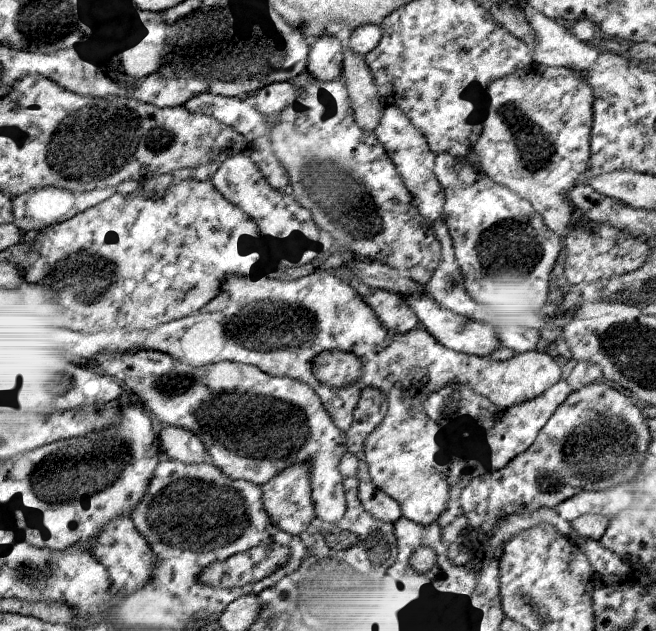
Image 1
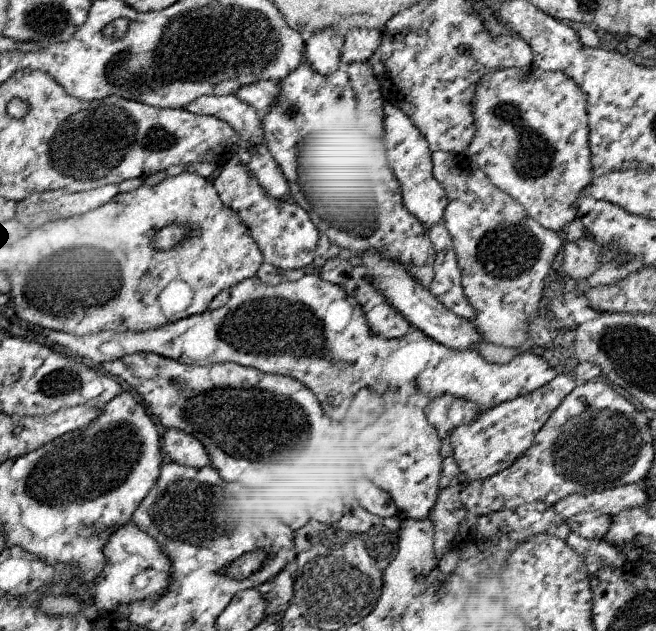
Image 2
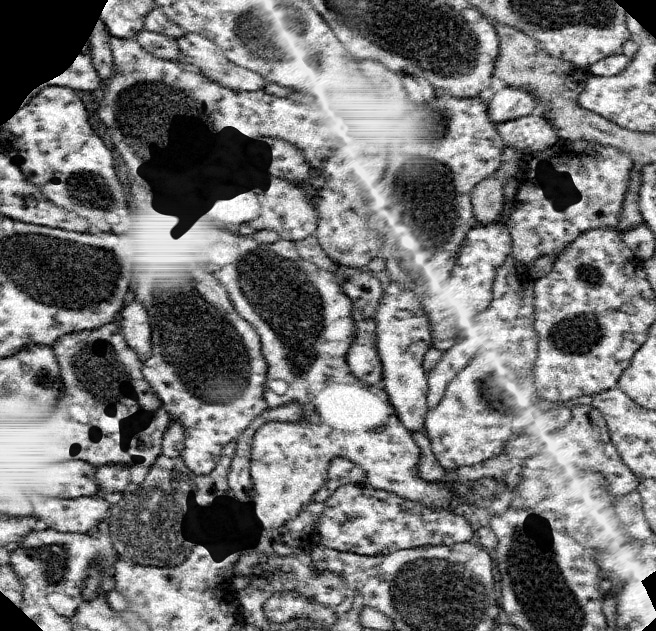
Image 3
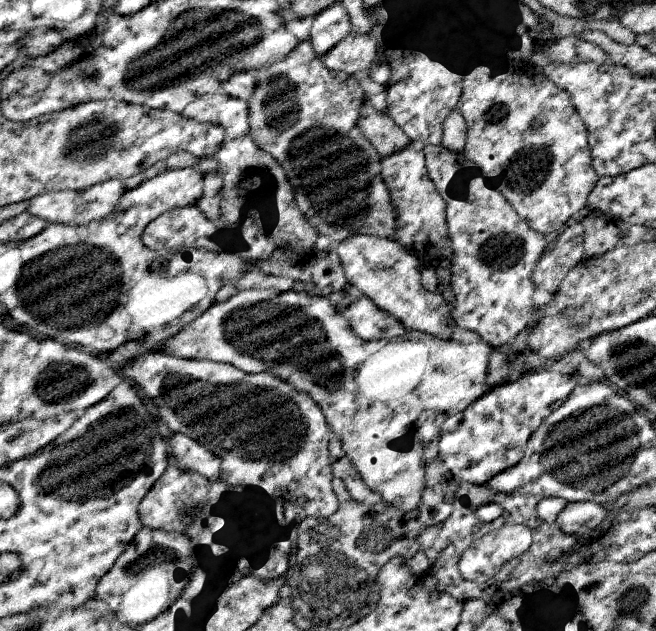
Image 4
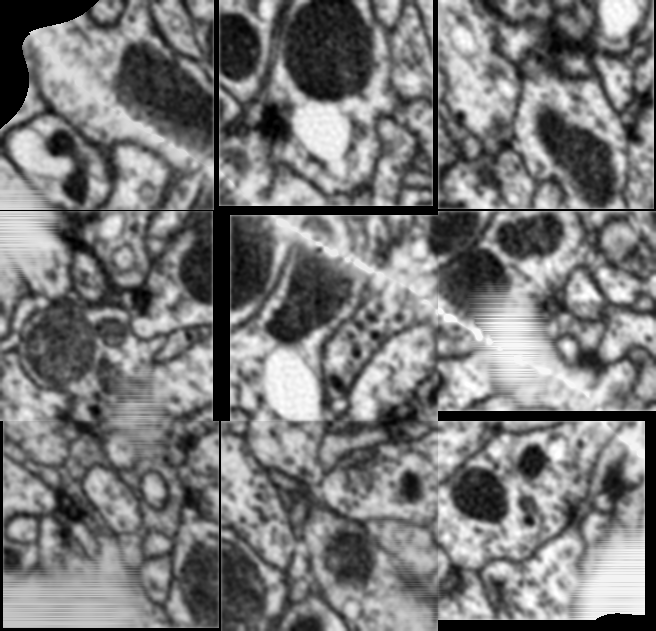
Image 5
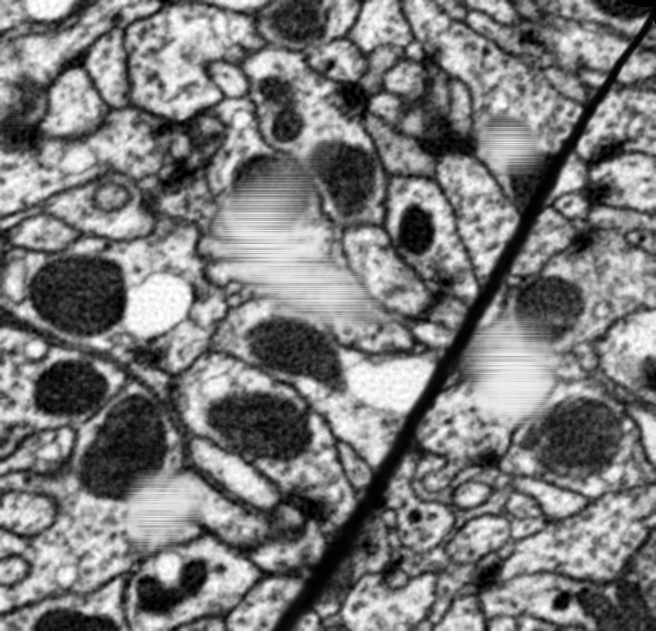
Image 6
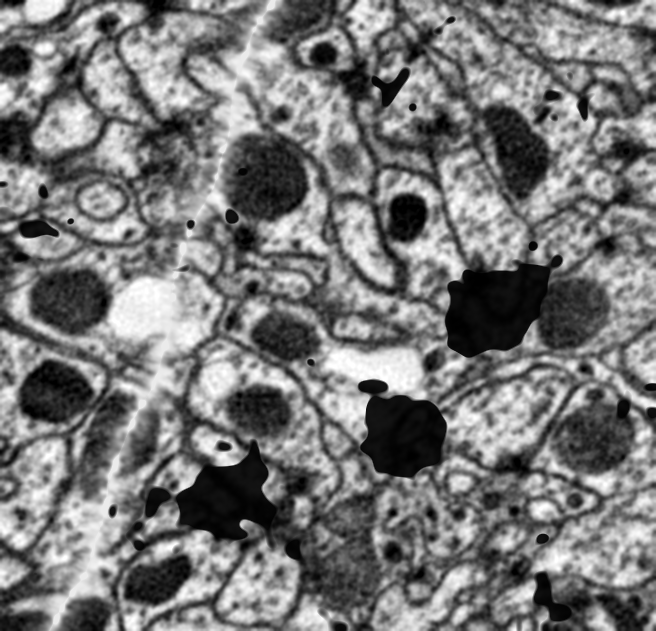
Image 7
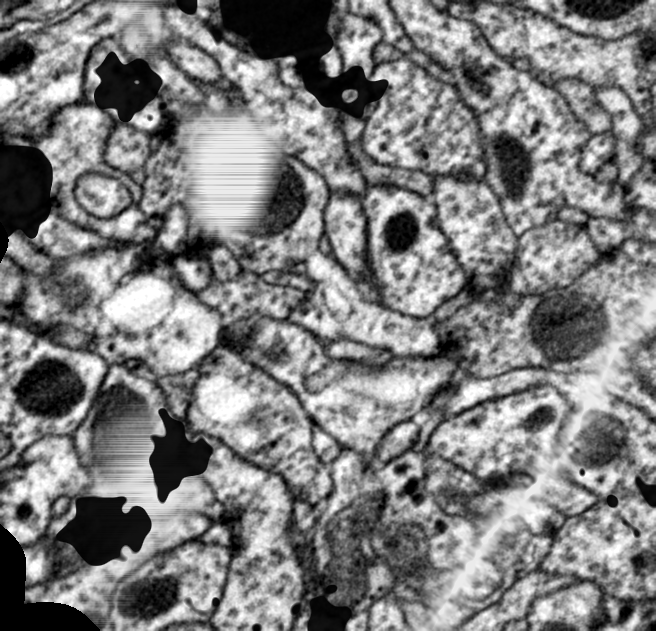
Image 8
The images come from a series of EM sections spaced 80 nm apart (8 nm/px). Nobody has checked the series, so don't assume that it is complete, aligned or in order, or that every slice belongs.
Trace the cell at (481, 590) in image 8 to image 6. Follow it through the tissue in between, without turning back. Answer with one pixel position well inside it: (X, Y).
(375, 612)

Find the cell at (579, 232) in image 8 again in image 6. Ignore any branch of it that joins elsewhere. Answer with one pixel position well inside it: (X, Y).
(546, 234)

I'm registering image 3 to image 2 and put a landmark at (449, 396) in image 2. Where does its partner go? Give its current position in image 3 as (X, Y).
(367, 463)

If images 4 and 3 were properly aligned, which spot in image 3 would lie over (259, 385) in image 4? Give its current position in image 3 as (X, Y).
(234, 326)

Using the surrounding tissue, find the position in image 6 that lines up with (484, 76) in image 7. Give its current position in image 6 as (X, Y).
(490, 90)

